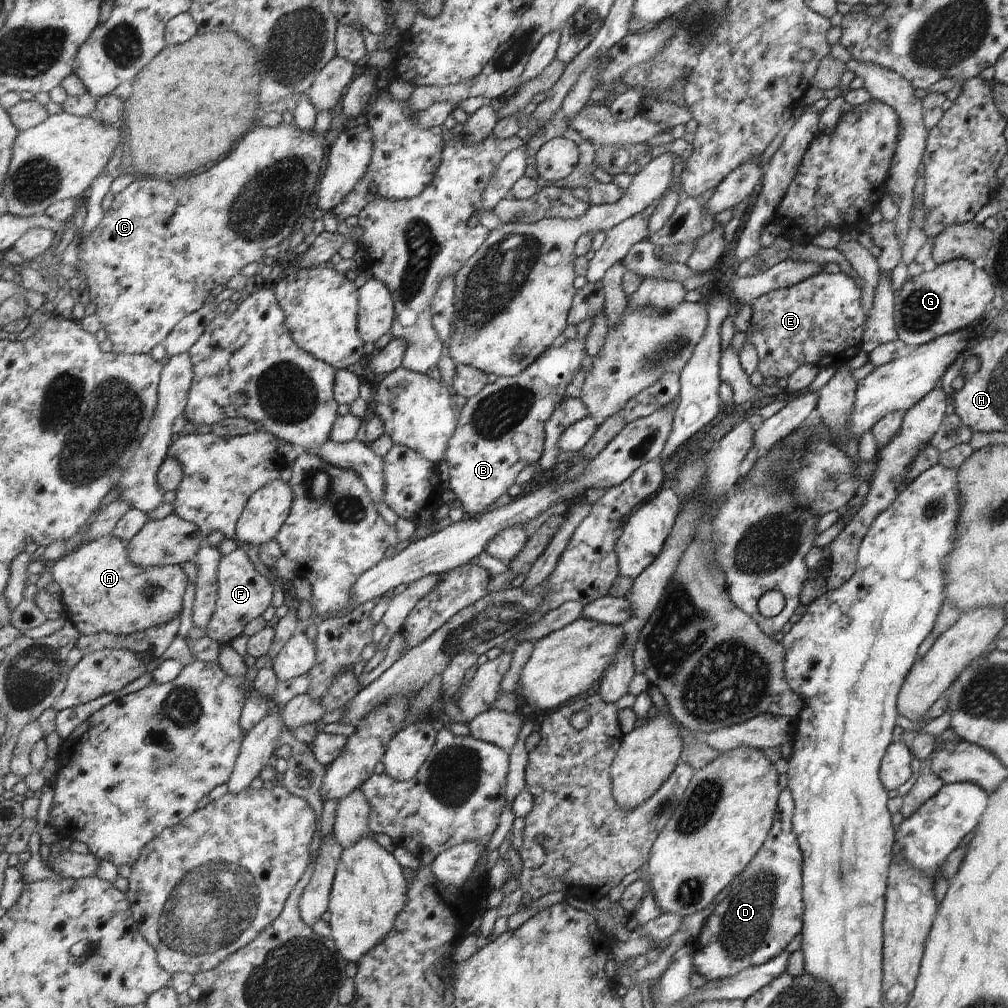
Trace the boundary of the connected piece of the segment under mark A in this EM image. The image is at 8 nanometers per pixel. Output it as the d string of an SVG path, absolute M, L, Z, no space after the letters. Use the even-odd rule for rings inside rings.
M114 534L79 546L69 554L65 553L55 563L51 573L53 580L61 588L68 620L75 623L82 635L94 635L103 631L118 635L133 635L148 631L150 628L164 627L179 619L179 614L183 610L183 596L190 582L179 565L143 568L141 565L133 564L130 559L130 541L121 540ZM150 587L153 590L152 595L148 594Z

